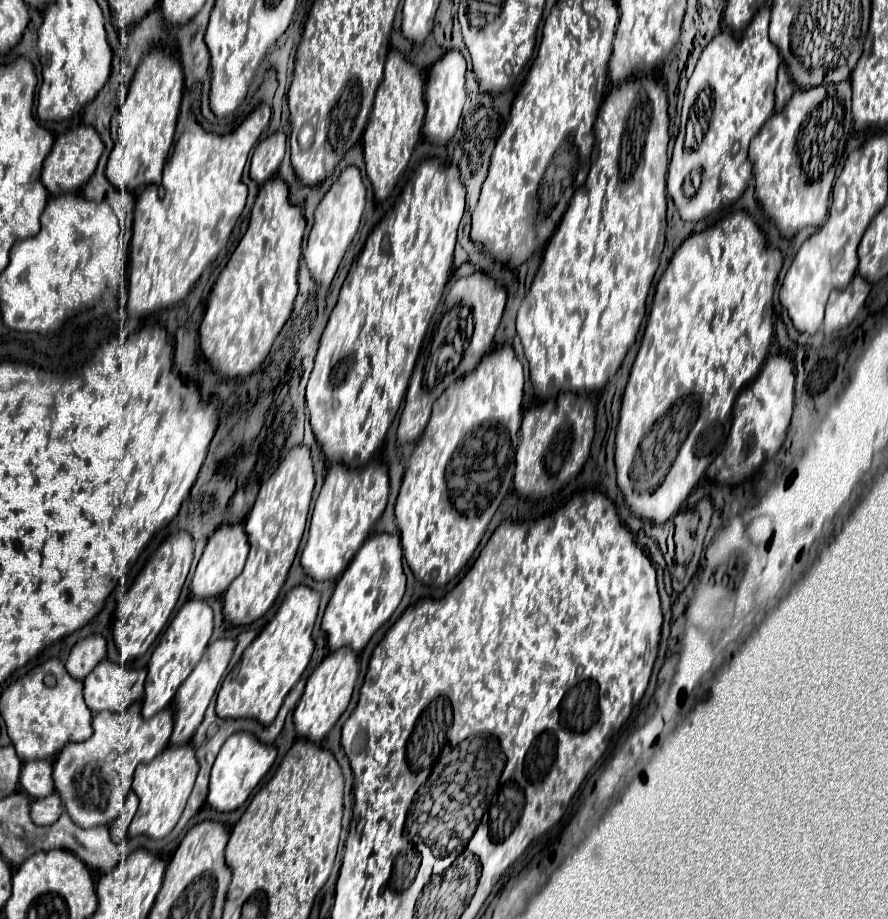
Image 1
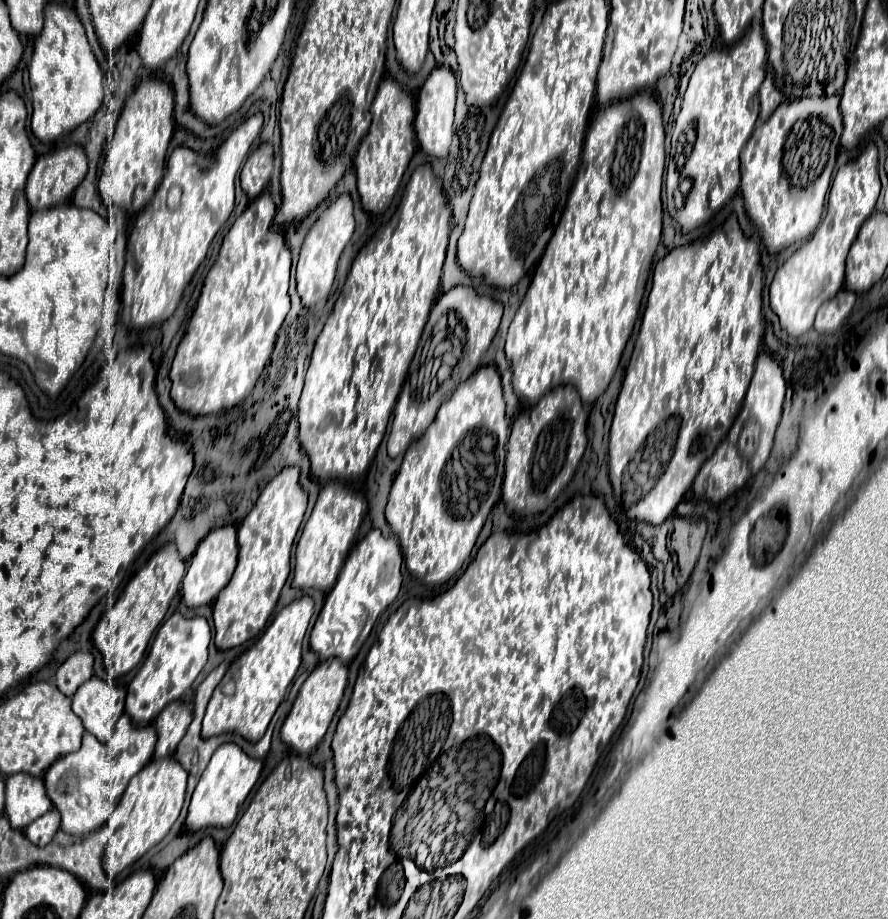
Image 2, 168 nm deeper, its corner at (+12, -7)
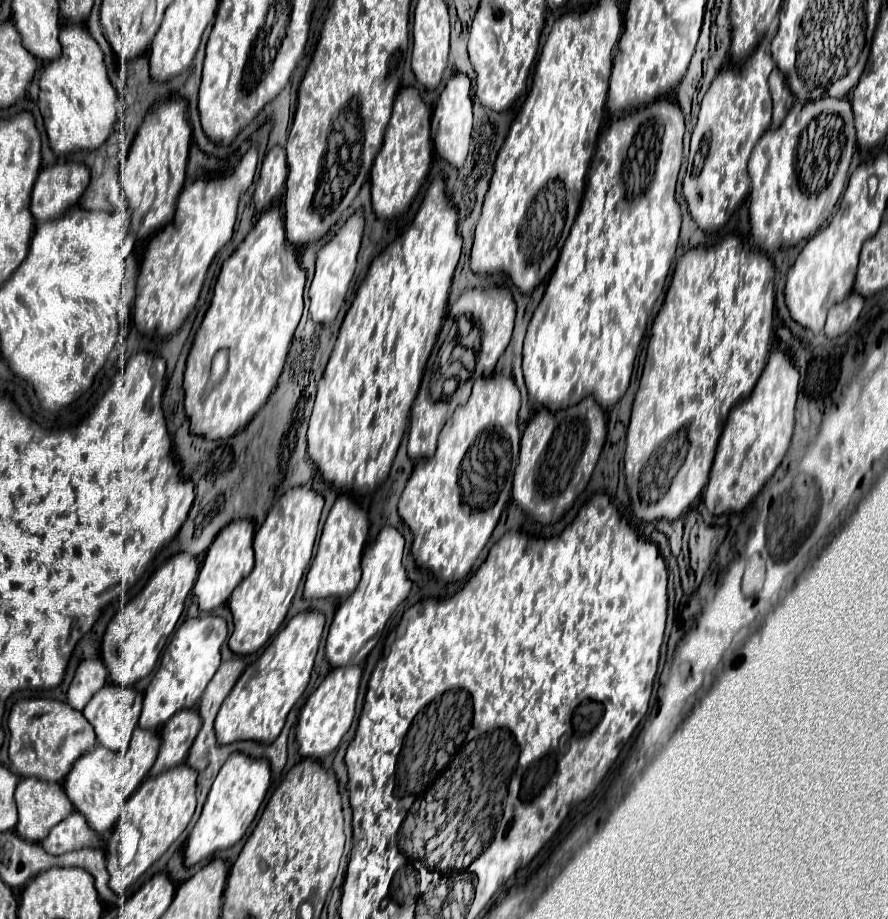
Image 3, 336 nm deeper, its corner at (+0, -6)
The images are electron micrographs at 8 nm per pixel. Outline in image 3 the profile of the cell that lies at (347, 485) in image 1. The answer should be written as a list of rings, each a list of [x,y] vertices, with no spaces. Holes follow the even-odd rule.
[[[341,494],[337,496],[321,538],[319,538],[319,546],[317,546],[317,554],[309,566],[309,572],[305,576],[305,590],[303,596],[305,598],[341,598],[345,600],[359,584],[361,578],[361,552],[367,540],[367,532],[369,532],[369,520],[367,520],[367,512],[349,496],[349,494]]]

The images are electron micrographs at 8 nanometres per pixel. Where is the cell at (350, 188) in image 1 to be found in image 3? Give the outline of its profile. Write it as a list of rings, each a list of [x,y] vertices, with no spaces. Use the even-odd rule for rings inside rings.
[[[357,210],[347,218],[343,228],[317,252],[317,266],[315,266],[315,276],[309,288],[309,298],[311,298],[311,318],[313,322],[333,322],[341,304],[345,302],[345,294],[349,288],[349,282],[353,278],[355,266],[357,266],[357,252],[361,246],[361,236],[363,236],[363,210]]]

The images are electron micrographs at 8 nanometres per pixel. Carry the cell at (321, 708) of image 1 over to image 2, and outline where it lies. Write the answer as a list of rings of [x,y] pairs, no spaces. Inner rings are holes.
[[[327,659],[315,671],[307,677],[307,681],[301,685],[299,695],[281,727],[281,739],[285,745],[289,745],[299,755],[309,755],[317,749],[319,741],[325,737],[329,723],[341,703],[343,691],[347,687],[347,667],[339,659]]]

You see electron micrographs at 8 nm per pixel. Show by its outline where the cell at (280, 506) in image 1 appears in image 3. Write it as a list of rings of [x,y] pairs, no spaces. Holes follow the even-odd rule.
[[[295,486],[287,490],[277,504],[269,510],[265,522],[255,534],[255,568],[251,574],[233,590],[229,608],[235,630],[229,638],[229,648],[235,654],[253,654],[265,646],[279,626],[283,624],[289,604],[297,592],[303,572],[311,560],[319,516],[323,508],[323,496],[309,486]]]

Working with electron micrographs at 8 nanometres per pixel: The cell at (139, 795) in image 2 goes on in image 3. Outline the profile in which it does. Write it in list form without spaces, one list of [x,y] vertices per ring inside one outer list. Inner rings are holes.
[[[179,764],[171,770],[165,770],[163,774],[149,776],[137,788],[137,792],[127,800],[123,818],[141,830],[141,838],[139,838],[137,854],[133,856],[133,860],[127,866],[121,866],[119,860],[107,862],[107,870],[111,876],[109,886],[115,894],[123,894],[155,860],[159,860],[163,856],[163,852],[185,830],[185,826],[191,822],[196,809],[196,788],[197,774],[195,774],[195,770],[191,770],[191,766],[187,766],[187,764]]]

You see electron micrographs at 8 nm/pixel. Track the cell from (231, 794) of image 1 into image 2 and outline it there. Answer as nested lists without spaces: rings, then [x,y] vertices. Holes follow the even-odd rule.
[[[225,743],[223,747],[219,747],[213,753],[207,769],[203,771],[203,775],[195,787],[195,793],[193,793],[193,799],[189,805],[189,813],[187,813],[189,833],[197,833],[207,827],[217,827],[217,829],[229,827],[237,819],[239,809],[243,807],[247,795],[255,787],[255,783],[261,775],[261,767],[263,767],[263,763],[259,759],[251,759],[235,743]]]

